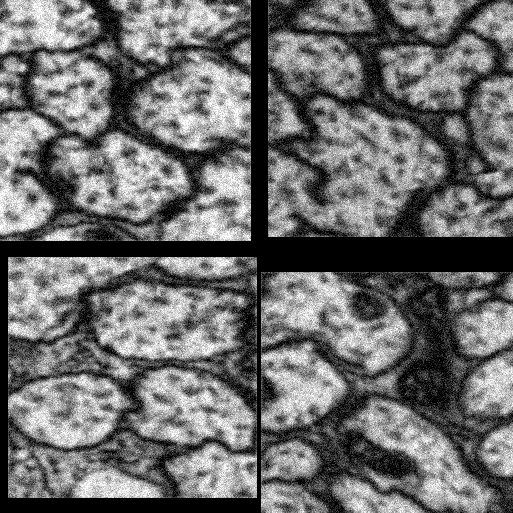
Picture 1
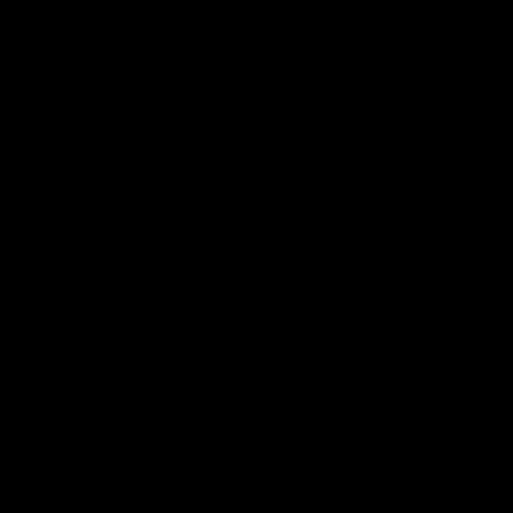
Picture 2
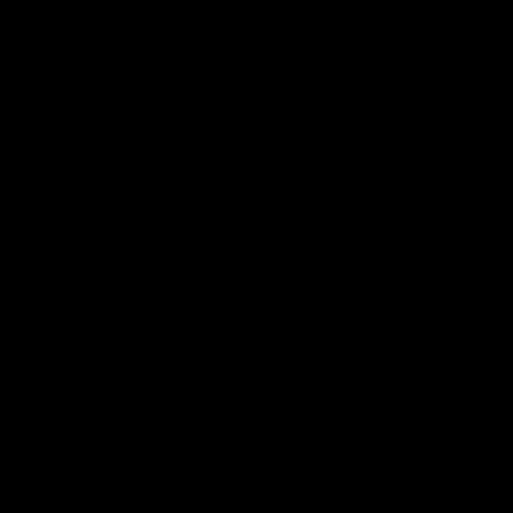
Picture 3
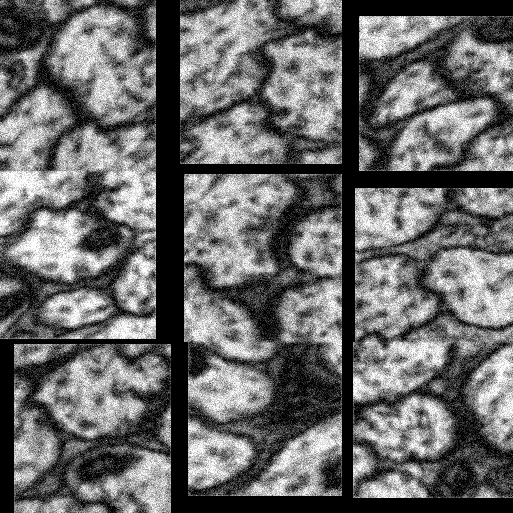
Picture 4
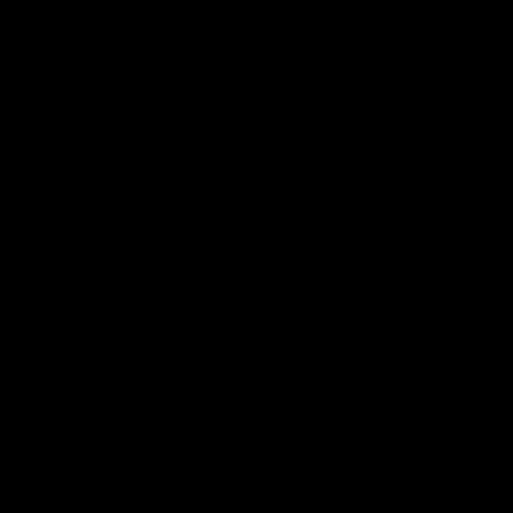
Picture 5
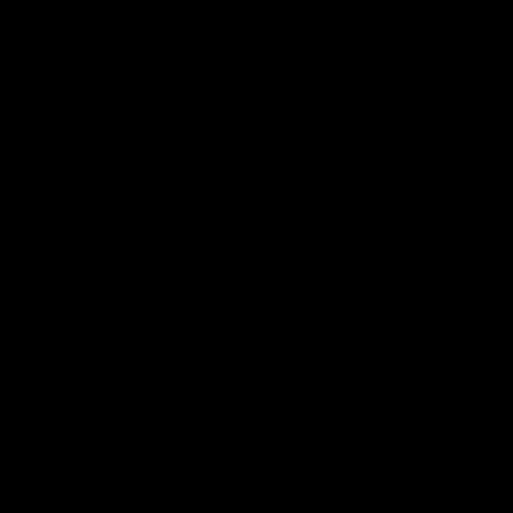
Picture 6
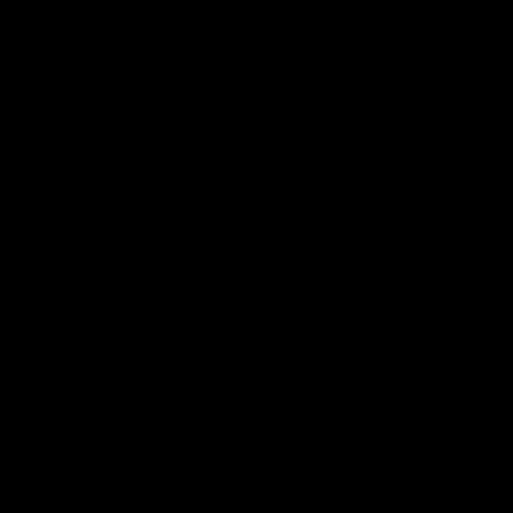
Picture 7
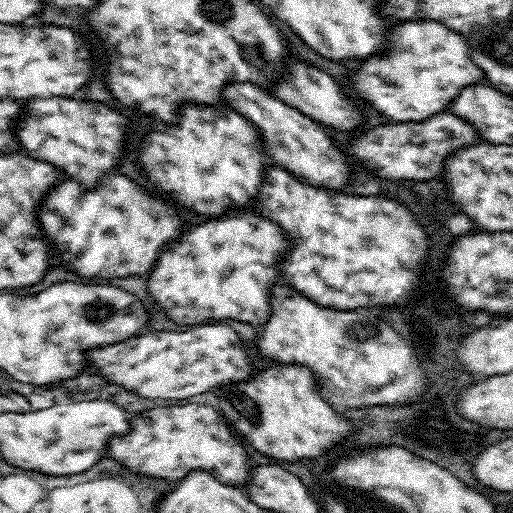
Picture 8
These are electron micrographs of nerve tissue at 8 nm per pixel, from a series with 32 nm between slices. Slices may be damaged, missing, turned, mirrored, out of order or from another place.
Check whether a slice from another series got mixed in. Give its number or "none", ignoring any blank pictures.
none

